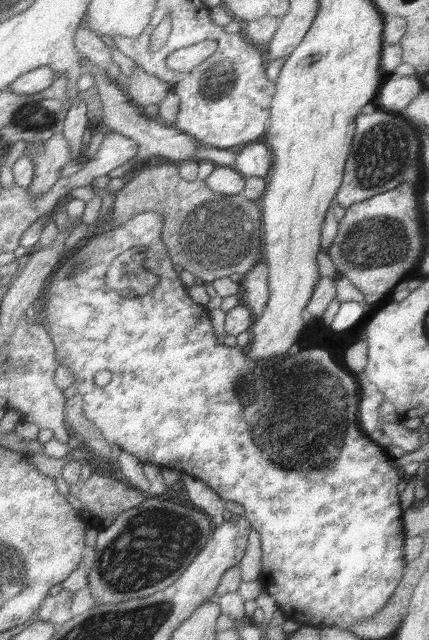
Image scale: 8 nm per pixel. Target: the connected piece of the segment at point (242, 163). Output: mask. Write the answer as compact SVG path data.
M252 142L238 152L232 168L242 174L242 178L264 178L272 170L272 152L266 144Z

